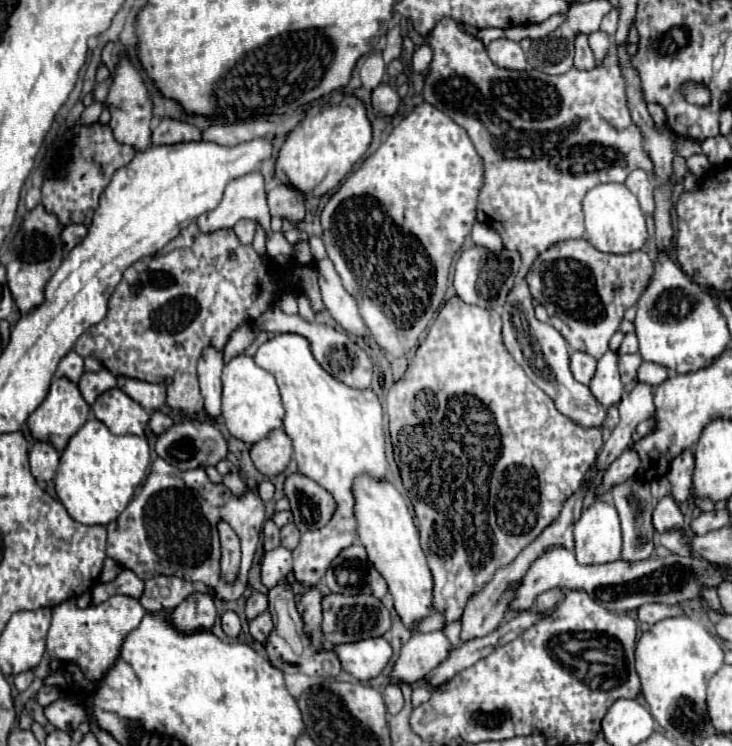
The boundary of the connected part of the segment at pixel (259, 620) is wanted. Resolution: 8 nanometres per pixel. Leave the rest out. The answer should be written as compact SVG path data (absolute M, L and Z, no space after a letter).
M268 611L260 613L256 619L250 621L250 635L254 637L254 641L266 641L268 633L272 631L272 615Z

